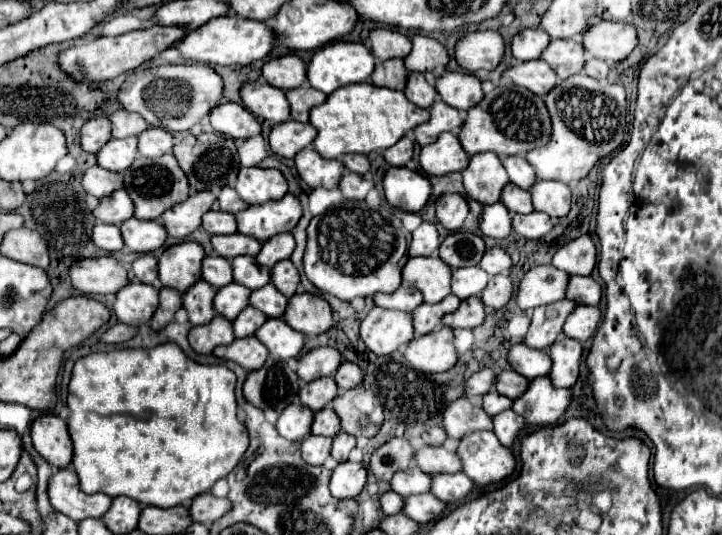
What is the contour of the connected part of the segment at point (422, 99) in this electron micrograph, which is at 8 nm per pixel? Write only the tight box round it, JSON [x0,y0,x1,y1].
[403,73,437,109]

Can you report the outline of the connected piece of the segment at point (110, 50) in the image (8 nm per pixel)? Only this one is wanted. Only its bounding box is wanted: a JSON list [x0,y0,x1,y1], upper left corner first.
[57,25,183,83]

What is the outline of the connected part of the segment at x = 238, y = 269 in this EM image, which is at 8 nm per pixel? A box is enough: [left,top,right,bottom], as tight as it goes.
[231,255,271,289]

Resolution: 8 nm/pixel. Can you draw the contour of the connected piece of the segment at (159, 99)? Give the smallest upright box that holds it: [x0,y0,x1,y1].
[117,63,223,131]

